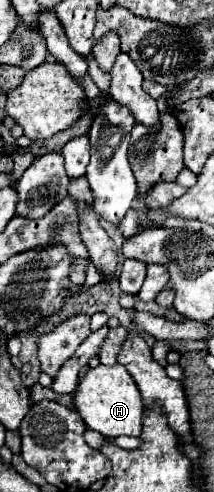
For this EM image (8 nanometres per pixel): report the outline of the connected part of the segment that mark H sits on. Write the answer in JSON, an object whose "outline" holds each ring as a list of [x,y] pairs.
{"outline":[[[99,364],[95,368],[89,368],[73,394],[73,402],[75,402],[75,410],[81,414],[81,418],[91,430],[103,436],[109,436],[109,438],[117,438],[117,436],[137,436],[139,438],[141,436],[143,398],[131,374],[123,366]]]}

